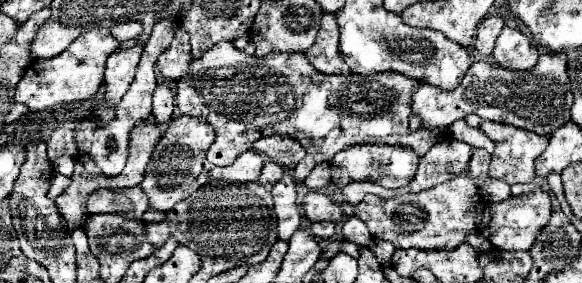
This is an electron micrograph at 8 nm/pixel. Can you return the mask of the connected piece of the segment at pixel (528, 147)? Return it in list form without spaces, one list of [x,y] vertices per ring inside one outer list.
[[[470,114],[464,118],[470,126],[482,130],[492,142],[494,142],[494,154],[492,154],[492,164],[490,164],[490,178],[504,180],[508,184],[518,184],[518,182],[532,182],[536,178],[534,174],[534,160],[546,150],[548,146],[548,136],[538,136],[530,130],[520,130],[516,126],[492,122],[478,118],[476,114]]]

